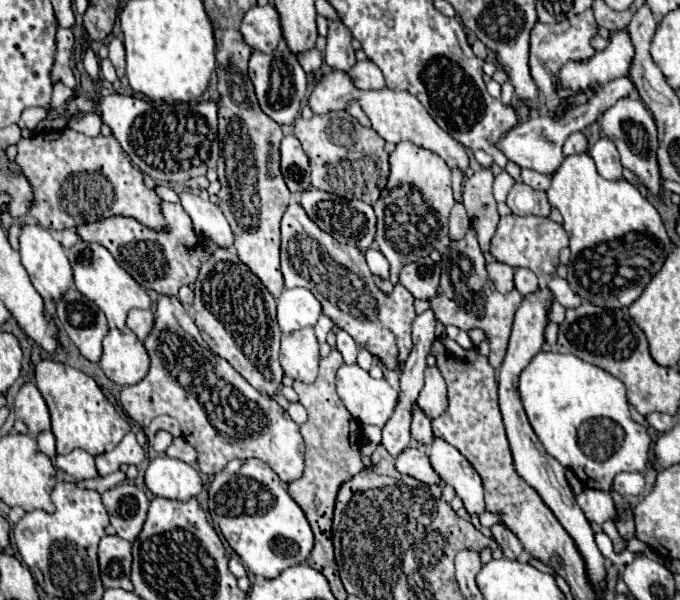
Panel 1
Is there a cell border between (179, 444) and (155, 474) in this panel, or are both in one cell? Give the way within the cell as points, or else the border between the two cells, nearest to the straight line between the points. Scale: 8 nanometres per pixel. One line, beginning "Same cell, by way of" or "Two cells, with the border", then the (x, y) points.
Two cells, with the border (166, 454), (172, 459), (180, 459), (180, 461), (184, 461), (184, 463), (188, 463), (192, 467), (197, 467)

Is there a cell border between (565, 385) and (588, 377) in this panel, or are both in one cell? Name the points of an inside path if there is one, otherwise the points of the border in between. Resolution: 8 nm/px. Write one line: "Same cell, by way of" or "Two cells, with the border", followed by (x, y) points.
Same cell, by way of (577, 376)

